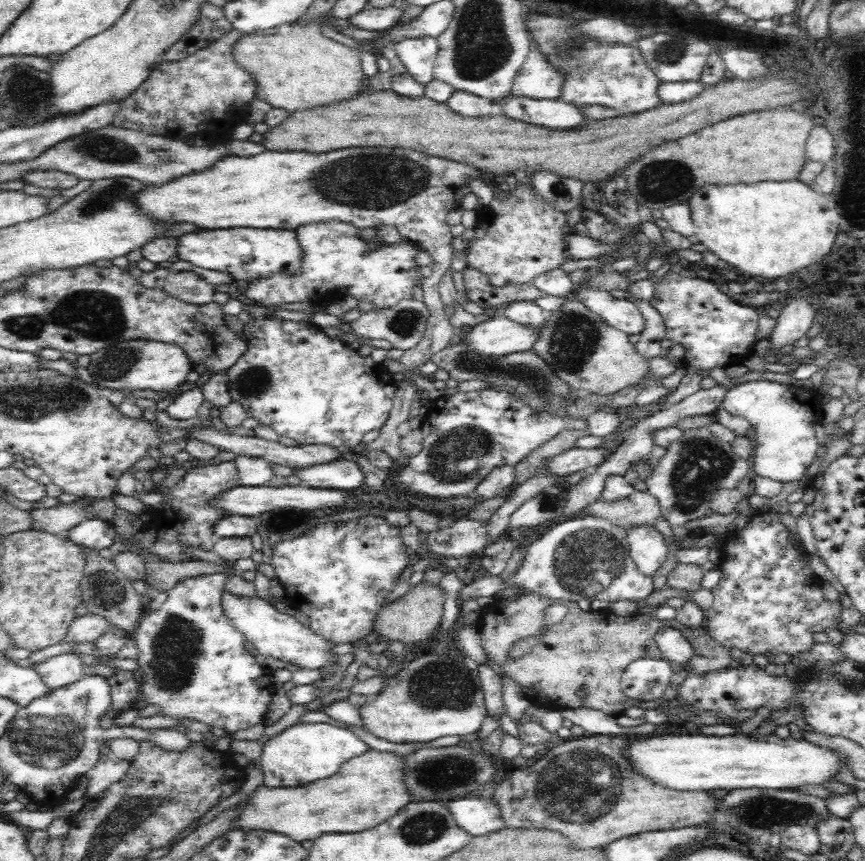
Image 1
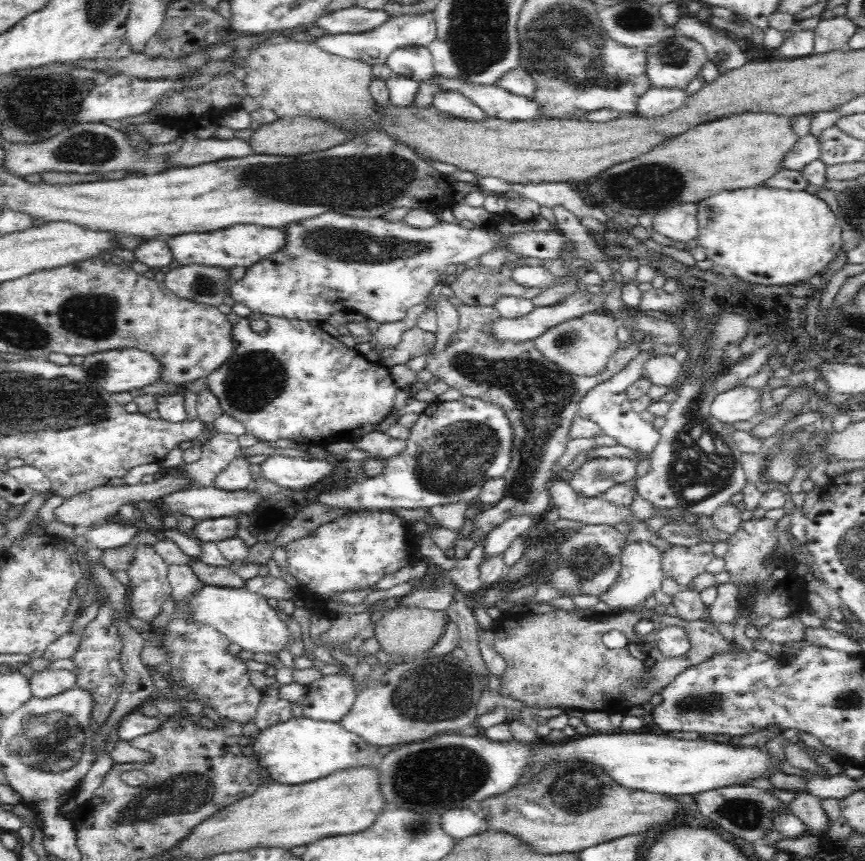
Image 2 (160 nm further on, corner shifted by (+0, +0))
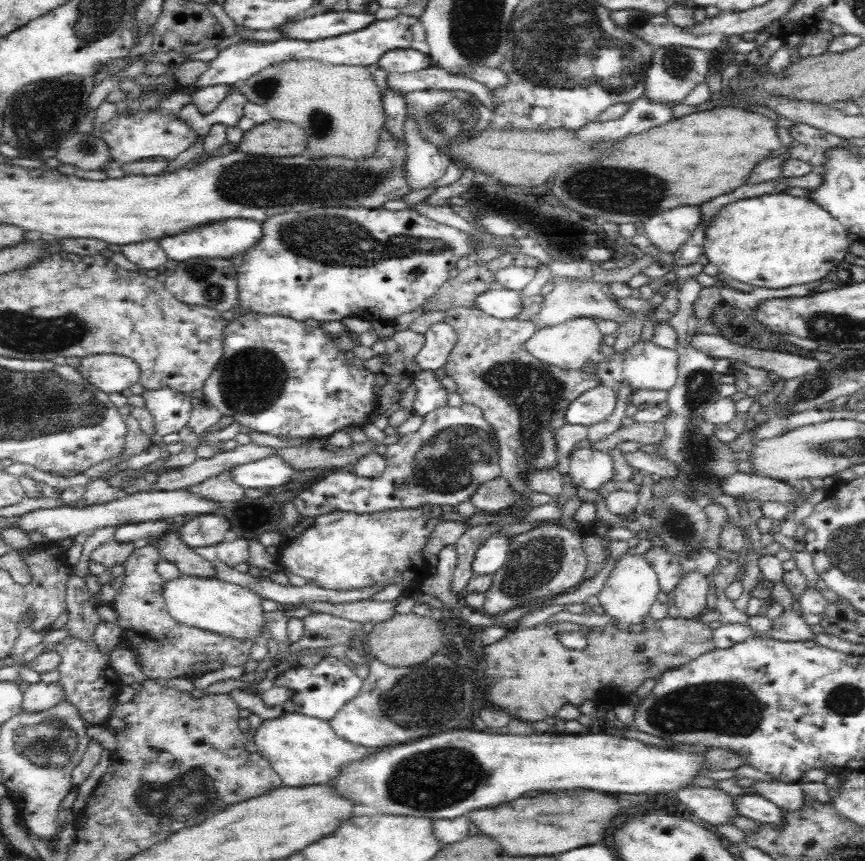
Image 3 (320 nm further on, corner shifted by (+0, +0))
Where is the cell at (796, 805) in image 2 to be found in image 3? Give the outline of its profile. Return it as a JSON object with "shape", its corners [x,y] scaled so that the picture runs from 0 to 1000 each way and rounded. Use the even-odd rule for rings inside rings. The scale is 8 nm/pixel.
{"shape":[[[874,907],[868,913],[872,921],[886,927],[899,938],[909,941],[923,941],[929,936],[929,920],[924,909],[908,911],[906,908]]]}

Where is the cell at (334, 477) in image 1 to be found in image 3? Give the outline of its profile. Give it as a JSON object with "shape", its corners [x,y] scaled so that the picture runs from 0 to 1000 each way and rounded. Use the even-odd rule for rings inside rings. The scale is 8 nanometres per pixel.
{"shape":[[[325,528],[289,535],[266,544],[273,563],[284,567],[317,567],[335,557],[342,545],[326,534]]]}

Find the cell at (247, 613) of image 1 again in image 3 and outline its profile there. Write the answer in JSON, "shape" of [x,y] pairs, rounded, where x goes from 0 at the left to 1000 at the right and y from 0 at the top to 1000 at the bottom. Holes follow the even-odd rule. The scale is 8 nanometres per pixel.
{"shape":[[[206,669],[191,676],[190,684],[183,684],[191,697],[191,706],[203,724],[213,728],[232,729],[235,733],[273,741],[294,741],[305,727],[302,692],[288,683],[254,675],[250,670]]]}

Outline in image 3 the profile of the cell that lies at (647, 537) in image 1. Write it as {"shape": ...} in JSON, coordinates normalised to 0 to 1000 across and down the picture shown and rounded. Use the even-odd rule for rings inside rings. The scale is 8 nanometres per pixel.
{"shape":[[[741,645],[720,646],[711,654],[705,670],[698,682],[690,690],[692,703],[697,706],[697,713],[709,722],[721,725],[724,728],[733,728],[751,719],[751,706],[758,699],[758,692],[763,686],[760,668]]]}

